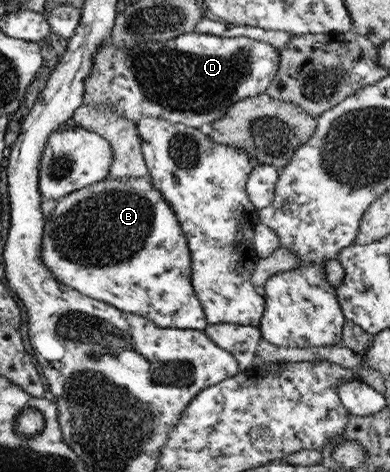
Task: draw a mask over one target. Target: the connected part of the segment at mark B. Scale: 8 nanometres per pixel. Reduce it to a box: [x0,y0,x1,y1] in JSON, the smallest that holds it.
[44,177,209,331]

